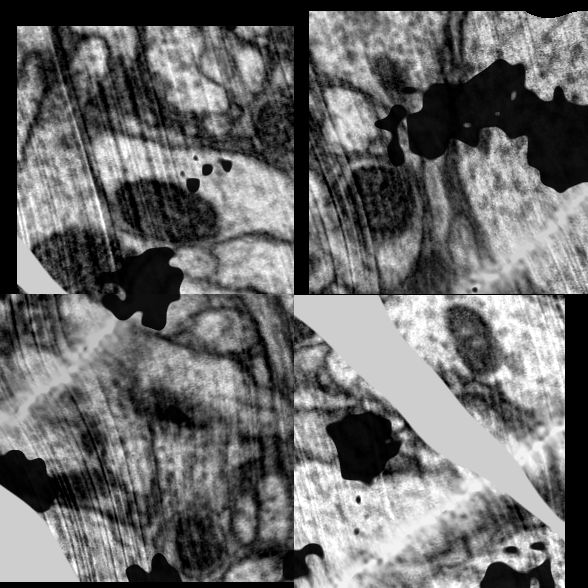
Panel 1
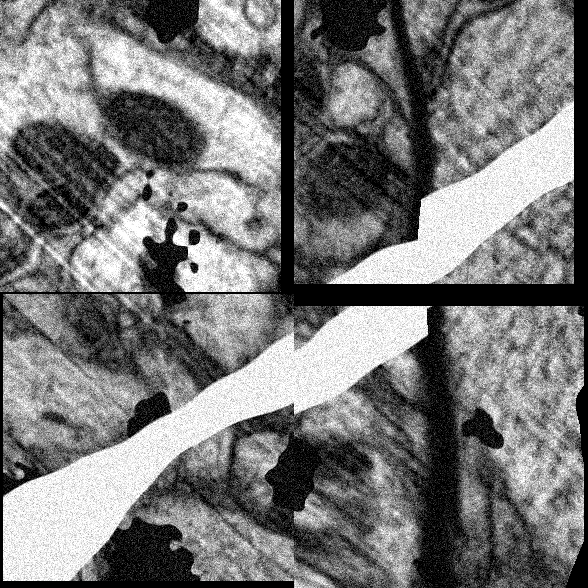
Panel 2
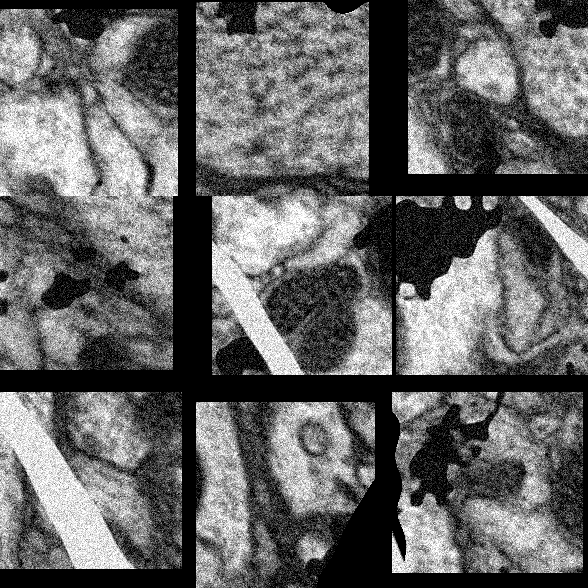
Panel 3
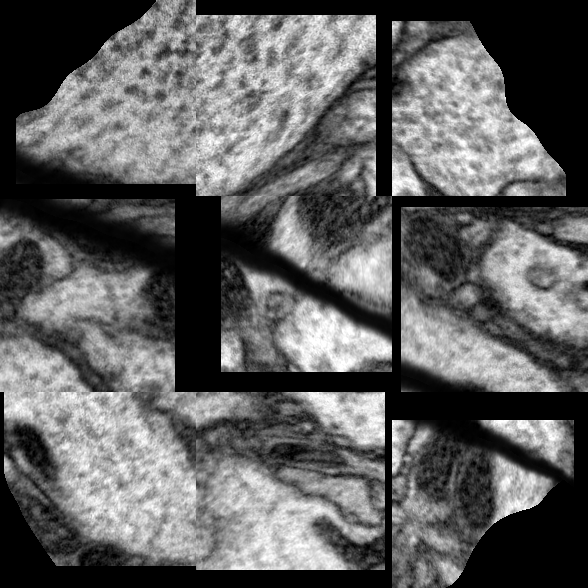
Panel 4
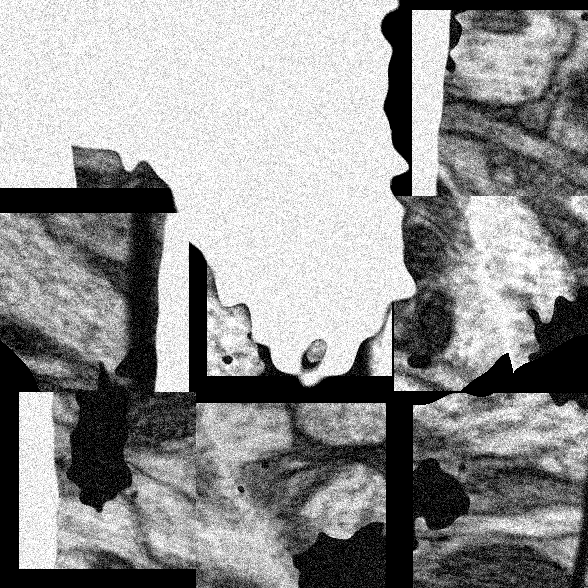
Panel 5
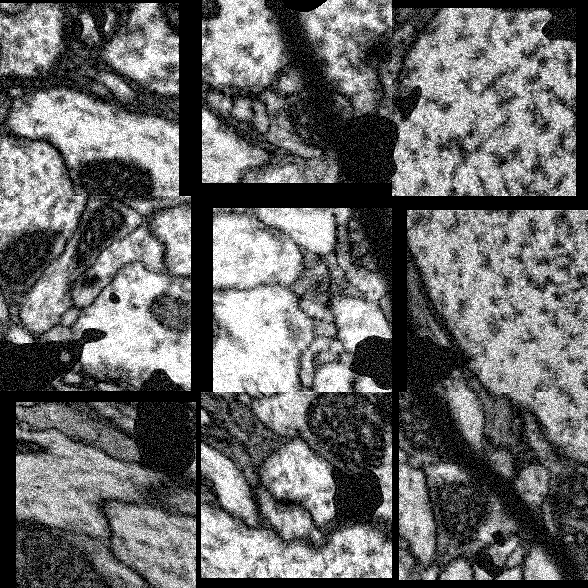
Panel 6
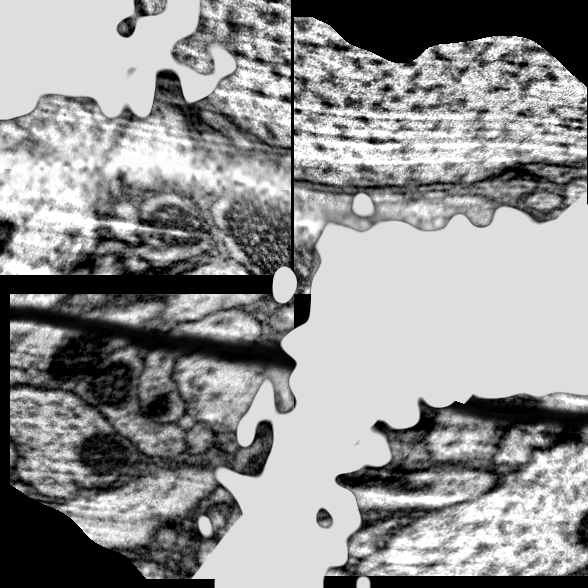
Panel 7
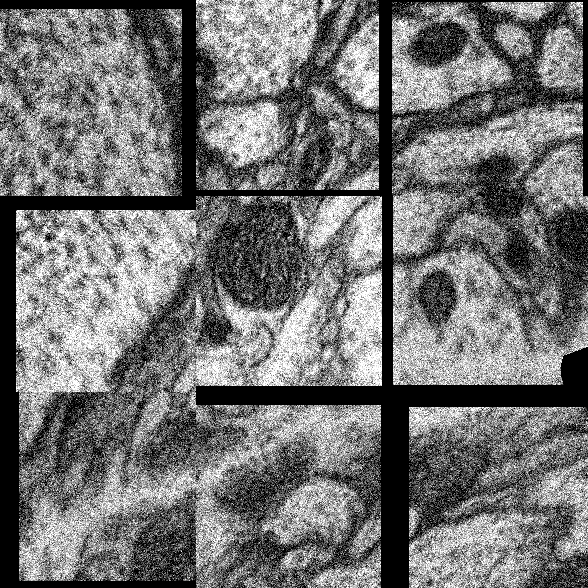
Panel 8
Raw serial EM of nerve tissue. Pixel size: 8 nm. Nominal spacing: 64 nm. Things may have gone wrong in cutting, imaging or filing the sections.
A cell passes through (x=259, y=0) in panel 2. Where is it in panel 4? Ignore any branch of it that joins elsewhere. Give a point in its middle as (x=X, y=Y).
(x=542, y=278)

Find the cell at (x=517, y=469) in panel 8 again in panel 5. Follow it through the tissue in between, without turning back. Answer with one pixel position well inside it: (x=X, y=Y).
(x=465, y=156)

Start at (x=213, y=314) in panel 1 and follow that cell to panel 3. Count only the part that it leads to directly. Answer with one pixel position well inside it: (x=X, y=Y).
(x=40, y=272)

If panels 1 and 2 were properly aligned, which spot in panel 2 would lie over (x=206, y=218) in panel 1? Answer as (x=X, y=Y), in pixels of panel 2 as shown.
(x=196, y=145)

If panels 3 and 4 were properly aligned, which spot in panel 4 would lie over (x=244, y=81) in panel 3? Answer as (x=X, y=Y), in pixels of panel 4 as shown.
(x=223, y=96)

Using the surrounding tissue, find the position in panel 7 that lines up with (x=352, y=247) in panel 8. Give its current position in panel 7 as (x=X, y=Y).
(x=234, y=332)

